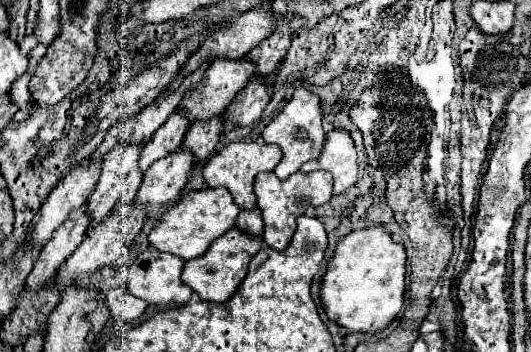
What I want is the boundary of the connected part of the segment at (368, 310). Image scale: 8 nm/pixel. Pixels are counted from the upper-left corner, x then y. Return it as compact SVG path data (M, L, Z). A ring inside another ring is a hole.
M382 226L354 230L344 236L334 256L330 258L328 272L324 274L320 298L328 318L350 332L374 334L388 326L402 310L406 288L406 250L392 240L392 234Z

